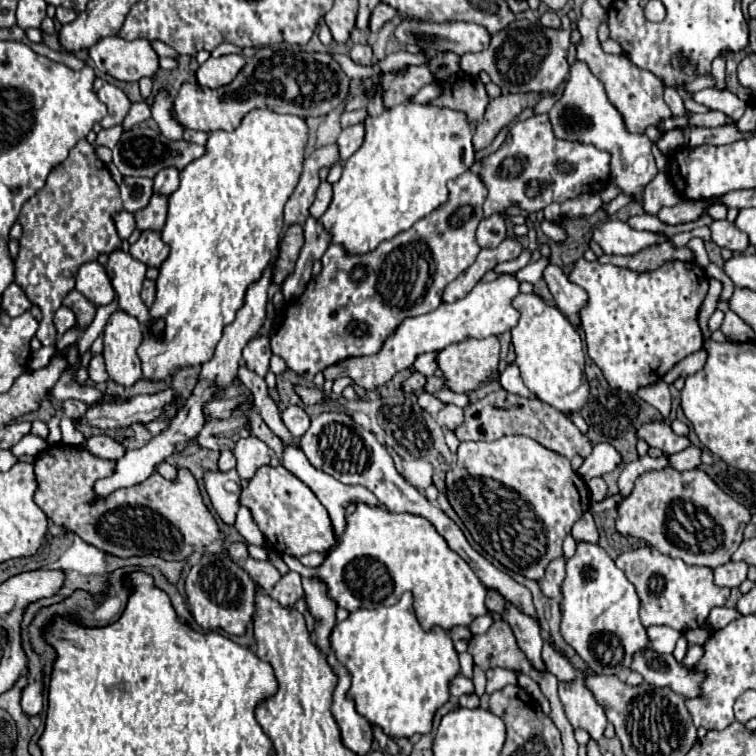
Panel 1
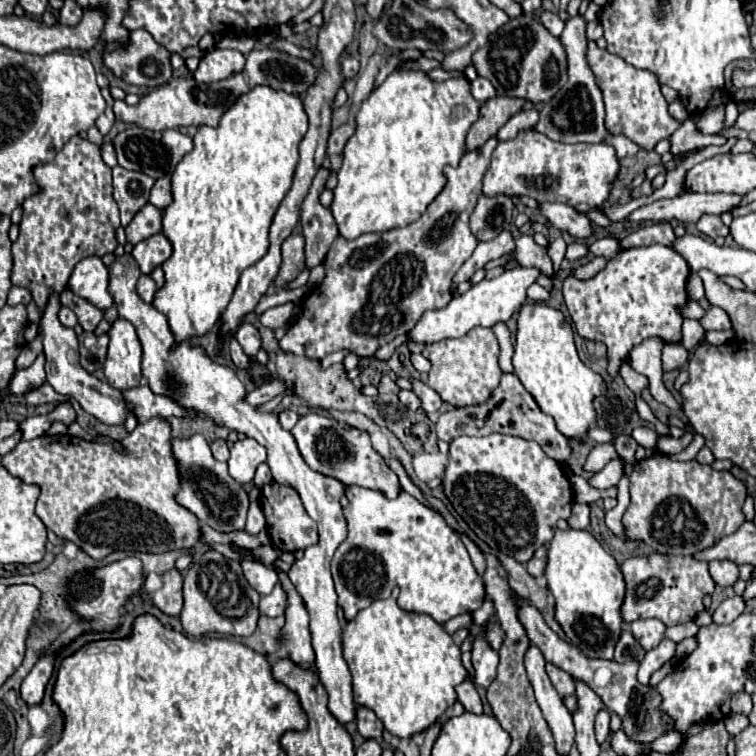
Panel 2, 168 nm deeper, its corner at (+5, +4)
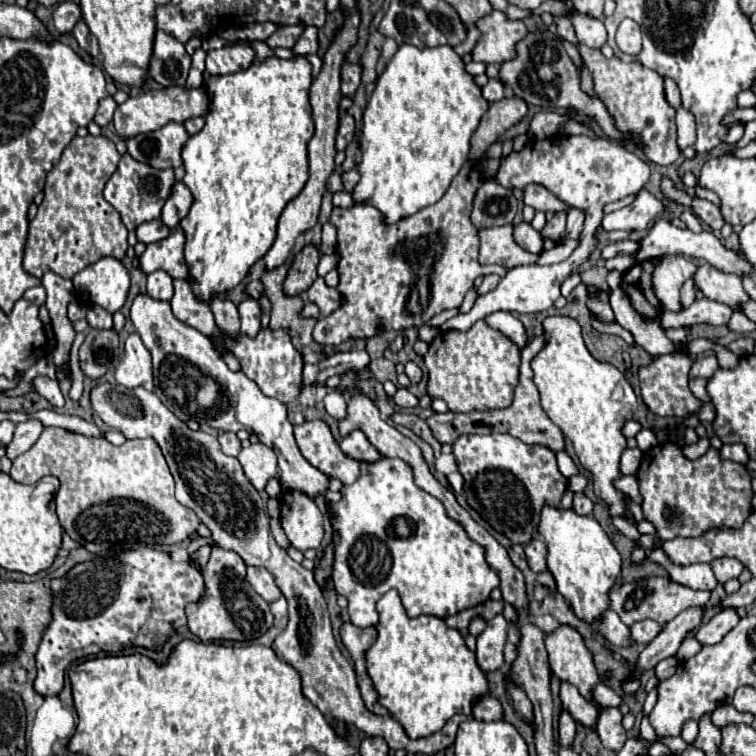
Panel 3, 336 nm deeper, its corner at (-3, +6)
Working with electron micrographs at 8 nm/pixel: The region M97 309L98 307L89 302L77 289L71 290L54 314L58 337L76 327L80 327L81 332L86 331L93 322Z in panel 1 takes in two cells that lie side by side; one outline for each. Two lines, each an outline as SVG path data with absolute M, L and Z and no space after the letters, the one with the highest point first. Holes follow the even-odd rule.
M77 289L71 290L71 292L65 296L62 305L72 310L73 314L75 314L81 332L89 328L98 309L98 307L95 307L95 304L89 302Z
M61 305L54 314L54 324L57 329L58 337L63 336L65 332L72 331L73 328L78 327L75 314L72 310Z

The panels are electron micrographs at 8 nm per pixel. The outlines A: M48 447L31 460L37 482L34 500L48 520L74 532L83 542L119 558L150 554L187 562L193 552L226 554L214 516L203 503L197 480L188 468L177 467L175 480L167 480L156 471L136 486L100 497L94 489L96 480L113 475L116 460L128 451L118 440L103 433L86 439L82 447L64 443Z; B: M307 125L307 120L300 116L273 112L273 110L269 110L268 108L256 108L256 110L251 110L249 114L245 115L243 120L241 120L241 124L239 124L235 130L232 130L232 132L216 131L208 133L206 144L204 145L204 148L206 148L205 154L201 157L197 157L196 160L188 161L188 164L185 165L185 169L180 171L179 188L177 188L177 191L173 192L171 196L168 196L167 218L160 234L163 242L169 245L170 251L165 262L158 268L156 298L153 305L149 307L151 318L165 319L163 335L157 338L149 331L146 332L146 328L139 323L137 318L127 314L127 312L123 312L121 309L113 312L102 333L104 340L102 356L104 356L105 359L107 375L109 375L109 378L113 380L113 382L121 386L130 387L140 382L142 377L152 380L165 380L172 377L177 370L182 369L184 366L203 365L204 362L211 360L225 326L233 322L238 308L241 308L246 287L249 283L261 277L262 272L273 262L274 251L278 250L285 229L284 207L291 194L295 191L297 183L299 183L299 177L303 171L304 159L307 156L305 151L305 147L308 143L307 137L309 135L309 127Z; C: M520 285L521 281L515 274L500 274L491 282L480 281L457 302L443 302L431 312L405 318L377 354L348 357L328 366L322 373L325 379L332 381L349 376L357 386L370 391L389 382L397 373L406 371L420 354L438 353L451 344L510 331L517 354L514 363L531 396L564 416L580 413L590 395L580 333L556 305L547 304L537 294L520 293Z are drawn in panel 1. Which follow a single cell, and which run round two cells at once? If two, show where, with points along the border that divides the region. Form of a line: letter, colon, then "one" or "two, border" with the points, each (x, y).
A: two, border (82, 447), (95, 455), (115, 461)
B: two, border (145, 331), (136, 349), (136, 354), (141, 362), (142, 376)
C: two, border (520, 293), (511, 303), (519, 312), (519, 317), (509, 330)

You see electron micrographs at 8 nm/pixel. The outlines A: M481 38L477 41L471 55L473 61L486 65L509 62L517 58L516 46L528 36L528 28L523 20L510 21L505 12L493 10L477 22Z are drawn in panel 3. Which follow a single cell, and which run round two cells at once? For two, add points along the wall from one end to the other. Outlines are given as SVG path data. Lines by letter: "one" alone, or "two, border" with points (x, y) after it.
A: one

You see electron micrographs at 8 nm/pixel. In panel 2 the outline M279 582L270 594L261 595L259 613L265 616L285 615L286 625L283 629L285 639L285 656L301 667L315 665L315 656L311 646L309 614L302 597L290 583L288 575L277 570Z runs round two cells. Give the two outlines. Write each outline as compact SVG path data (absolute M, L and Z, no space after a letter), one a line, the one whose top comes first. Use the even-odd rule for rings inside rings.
M277 570L279 581L288 593L288 603L285 608L286 625L283 629L285 639L285 656L301 667L310 668L315 665L315 656L311 646L309 630L309 614L304 606L302 597L298 595L290 583L288 575Z
M279 581L270 594L261 595L259 600L259 613L265 616L285 615L285 608L288 603L288 593L285 592L282 583Z

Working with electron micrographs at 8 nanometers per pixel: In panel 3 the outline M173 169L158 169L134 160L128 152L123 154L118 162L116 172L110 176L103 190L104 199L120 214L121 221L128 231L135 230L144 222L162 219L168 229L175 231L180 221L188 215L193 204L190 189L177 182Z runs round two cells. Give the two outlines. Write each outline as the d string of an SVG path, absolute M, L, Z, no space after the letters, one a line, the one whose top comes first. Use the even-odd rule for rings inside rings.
M128 152L118 162L116 172L110 176L103 190L104 199L120 214L121 221L128 231L135 230L144 222L161 219L162 208L172 195L177 180L173 169L158 169L134 160Z
M177 182L173 187L172 195L162 208L161 219L164 225L171 231L175 231L179 228L180 221L188 215L192 204L193 196L190 189L183 182Z

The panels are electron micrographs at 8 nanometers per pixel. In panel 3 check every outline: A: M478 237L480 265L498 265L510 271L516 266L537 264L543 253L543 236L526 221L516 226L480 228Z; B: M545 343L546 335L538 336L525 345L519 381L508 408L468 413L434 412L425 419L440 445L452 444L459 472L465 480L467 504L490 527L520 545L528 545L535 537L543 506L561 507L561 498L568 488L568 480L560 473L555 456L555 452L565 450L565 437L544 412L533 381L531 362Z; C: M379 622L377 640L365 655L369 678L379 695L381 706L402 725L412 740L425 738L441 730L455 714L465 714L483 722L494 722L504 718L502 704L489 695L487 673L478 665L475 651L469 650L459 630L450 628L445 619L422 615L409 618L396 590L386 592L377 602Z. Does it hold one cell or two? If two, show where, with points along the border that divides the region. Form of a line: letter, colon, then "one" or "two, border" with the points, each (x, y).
A: two, border (512, 226), (513, 243), (538, 255)
B: two, border (453, 444), (462, 434), (507, 432), (526, 443), (545, 445), (554, 453)
C: two, border (488, 695), (484, 695), (472, 707), (473, 716)

